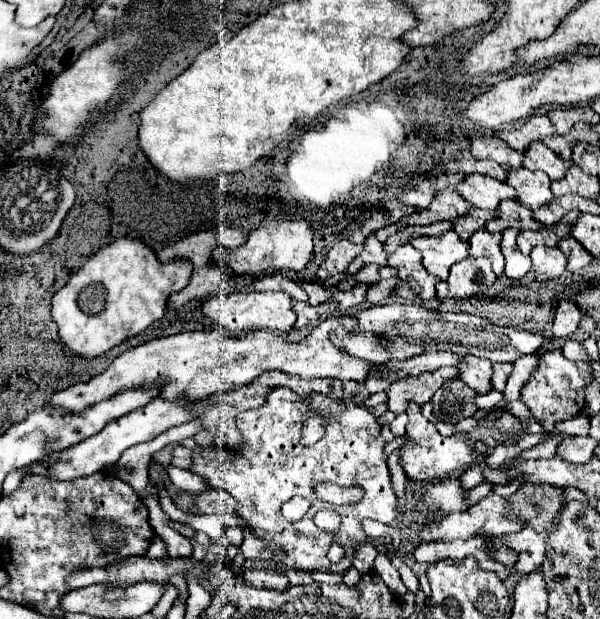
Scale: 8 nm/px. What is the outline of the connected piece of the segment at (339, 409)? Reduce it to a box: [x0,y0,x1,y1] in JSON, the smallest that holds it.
[192,387,398,573]

